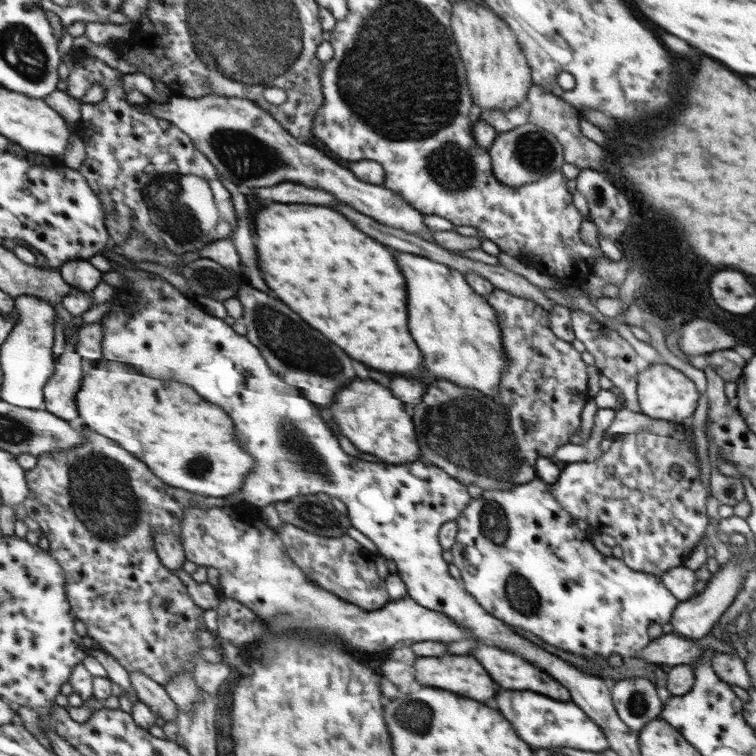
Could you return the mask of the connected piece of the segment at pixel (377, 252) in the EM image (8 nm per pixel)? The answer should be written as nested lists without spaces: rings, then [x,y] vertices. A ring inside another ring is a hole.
[[[272,204],[256,218],[256,248],[266,284],[292,310],[298,310],[310,326],[338,342],[350,358],[380,372],[412,372],[424,364],[422,352],[408,332],[406,280],[388,246],[358,230],[346,216],[326,206]]]

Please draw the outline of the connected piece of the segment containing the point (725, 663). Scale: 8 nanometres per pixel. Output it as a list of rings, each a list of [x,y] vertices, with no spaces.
[[[716,652],[710,660],[717,674],[730,685],[734,685],[742,691],[753,688],[753,680],[744,665],[744,661],[737,654],[724,654]]]

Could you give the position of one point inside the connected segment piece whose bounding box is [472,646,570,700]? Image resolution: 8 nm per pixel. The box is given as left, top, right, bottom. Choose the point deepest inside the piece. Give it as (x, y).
(510, 671)

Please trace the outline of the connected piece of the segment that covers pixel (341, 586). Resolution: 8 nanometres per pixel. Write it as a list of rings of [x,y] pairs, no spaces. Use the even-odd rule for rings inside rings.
[[[288,523],[278,528],[278,534],[282,535],[282,542],[290,558],[299,567],[302,566],[302,570],[306,570],[314,582],[326,586],[326,590],[334,590],[334,594],[342,594],[342,600],[354,602],[364,610],[378,610],[388,602],[389,592],[386,592],[384,582],[376,572],[377,553],[362,546],[357,539],[350,536],[328,538]]]

